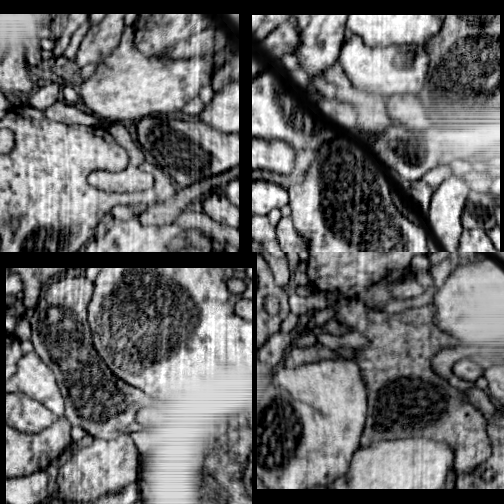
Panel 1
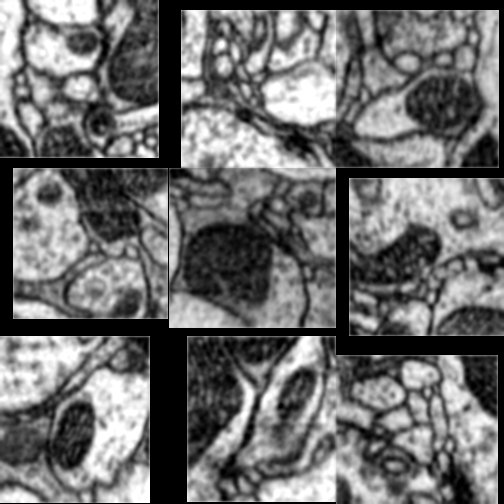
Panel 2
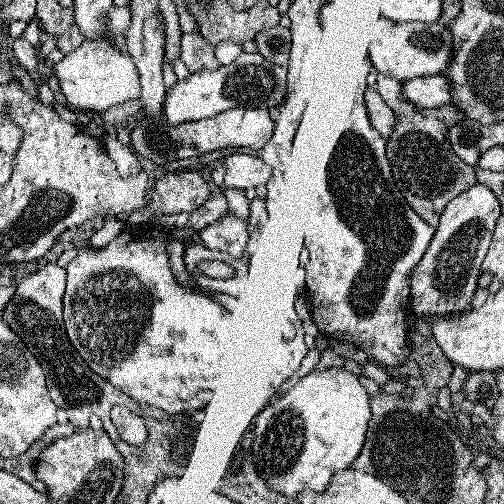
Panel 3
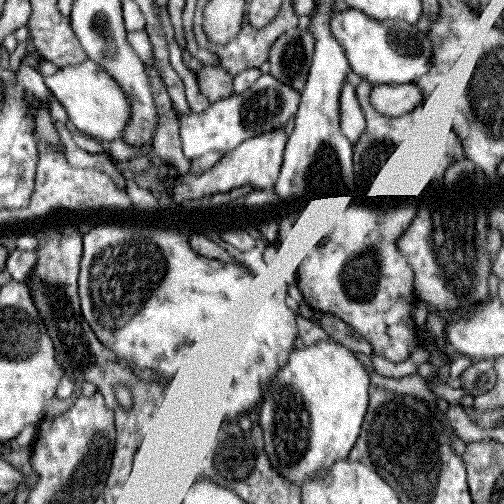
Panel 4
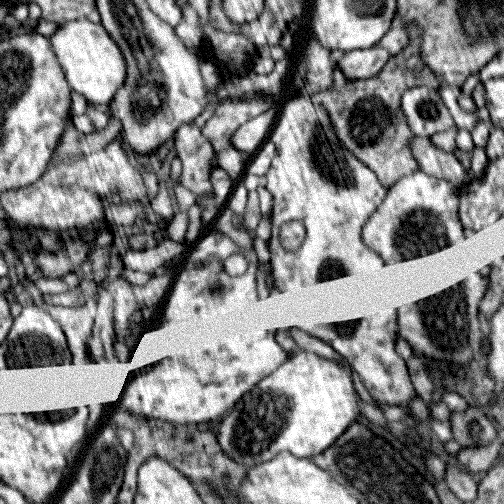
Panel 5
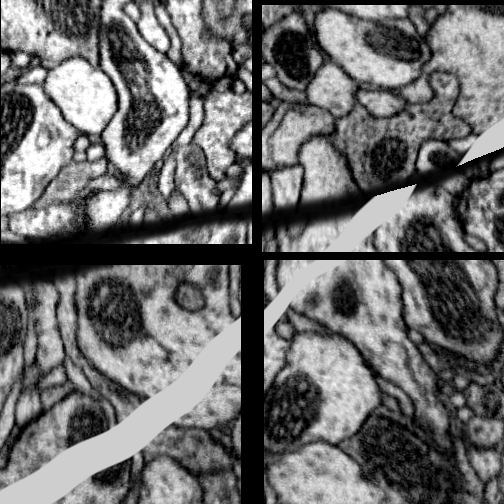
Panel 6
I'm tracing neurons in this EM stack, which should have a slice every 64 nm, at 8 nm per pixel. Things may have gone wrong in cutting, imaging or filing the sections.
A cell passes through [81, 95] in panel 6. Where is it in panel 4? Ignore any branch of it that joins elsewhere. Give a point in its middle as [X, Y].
[96, 103]

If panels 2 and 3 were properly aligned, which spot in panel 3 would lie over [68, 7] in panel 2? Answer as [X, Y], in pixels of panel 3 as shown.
[416, 7]

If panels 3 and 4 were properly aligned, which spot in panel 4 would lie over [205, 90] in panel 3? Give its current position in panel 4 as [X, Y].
[222, 125]

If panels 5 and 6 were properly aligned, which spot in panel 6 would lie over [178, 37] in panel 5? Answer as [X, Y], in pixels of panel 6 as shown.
[167, 64]

